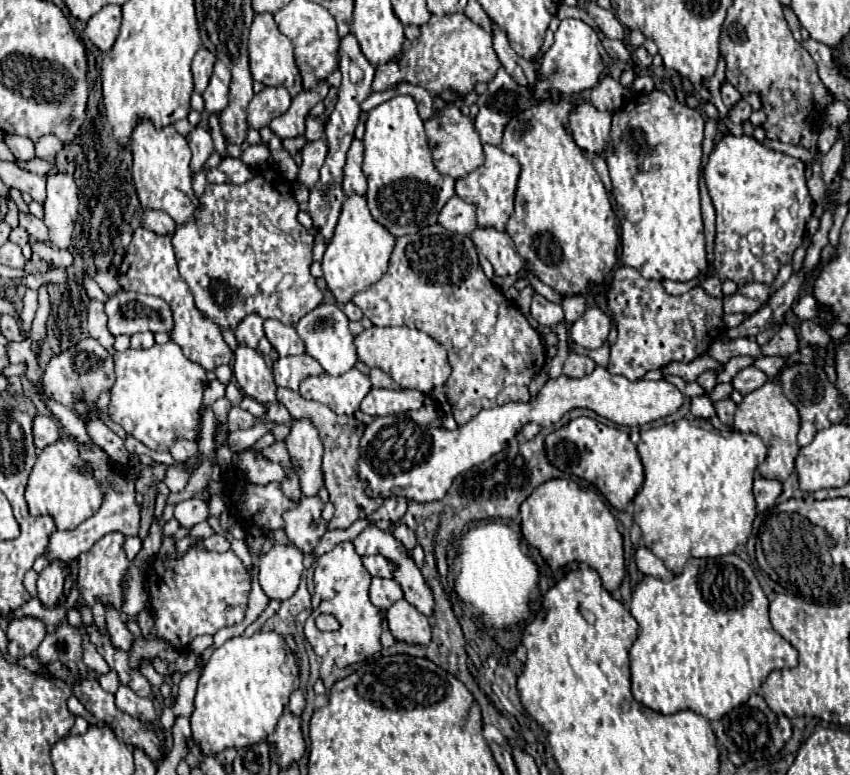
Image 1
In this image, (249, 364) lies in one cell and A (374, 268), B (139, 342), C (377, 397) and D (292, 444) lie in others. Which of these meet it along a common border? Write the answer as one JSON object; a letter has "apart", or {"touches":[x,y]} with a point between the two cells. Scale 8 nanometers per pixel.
{"A":"apart","B":"apart","C":"apart","D":"apart"}

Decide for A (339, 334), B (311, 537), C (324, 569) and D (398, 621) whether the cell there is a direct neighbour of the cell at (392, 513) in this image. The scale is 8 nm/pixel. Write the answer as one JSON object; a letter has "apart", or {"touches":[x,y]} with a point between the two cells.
{"A":"apart","B":"apart","C":"apart","D":"apart"}

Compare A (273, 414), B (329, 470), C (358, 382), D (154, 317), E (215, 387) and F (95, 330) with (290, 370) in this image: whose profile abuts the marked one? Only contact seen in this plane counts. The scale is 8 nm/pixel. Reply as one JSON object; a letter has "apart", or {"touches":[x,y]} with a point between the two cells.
{"A":"apart","B":{"touches":[288,388]},"C":{"touches":[306,378]},"D":"apart","E":"apart","F":"apart"}

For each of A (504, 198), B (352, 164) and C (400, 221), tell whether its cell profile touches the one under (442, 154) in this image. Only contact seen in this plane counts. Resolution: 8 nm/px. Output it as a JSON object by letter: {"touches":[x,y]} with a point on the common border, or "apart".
{"A":{"touches":[475,168]},"B":"apart","C":{"touches":[432,155]}}

